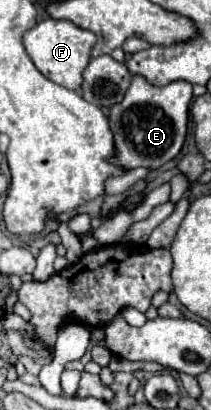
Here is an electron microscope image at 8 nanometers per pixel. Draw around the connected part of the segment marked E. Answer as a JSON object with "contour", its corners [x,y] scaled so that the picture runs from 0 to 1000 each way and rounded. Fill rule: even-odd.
{"contour":[[[635,185],[588,244],[550,254],[512,283],[550,341],[550,385],[521,395],[626,415],[654,405],[749,410],[825,390],[882,337],[910,239],[910,210],[872,195],[834,195],[787,210],[720,210],[682,185]]]}

